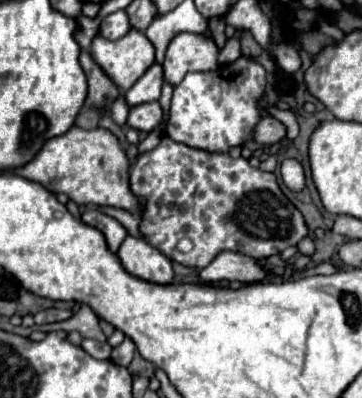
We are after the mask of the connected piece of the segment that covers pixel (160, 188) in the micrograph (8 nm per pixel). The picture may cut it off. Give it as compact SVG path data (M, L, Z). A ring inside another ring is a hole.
M166 135L160 139L158 147L138 157L134 167L130 169L130 189L142 205L142 237L152 247L156 247L166 257L184 267L202 269L220 251L234 251L254 259L270 257L282 253L286 247L298 245L304 237L310 235L310 227L306 225L302 213L282 193L274 173L266 173L252 167L244 157L234 159L228 153L210 153L204 149L194 149L184 143L176 143ZM182 237L188 237L194 243L192 251L182 253L176 249Z

